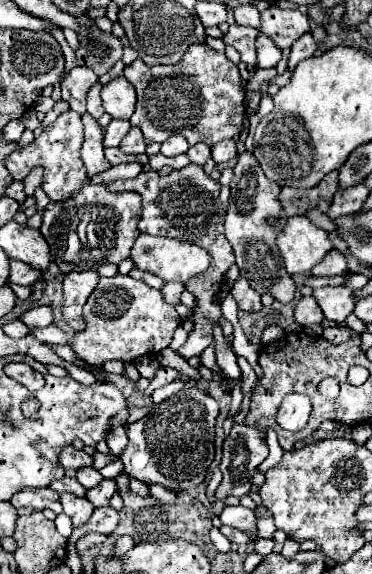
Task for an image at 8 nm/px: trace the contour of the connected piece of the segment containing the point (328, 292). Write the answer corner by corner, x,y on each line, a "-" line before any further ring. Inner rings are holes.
326,285
320,289
314,289
314,299
324,311
324,317
332,321
344,321
354,311
352,291
346,287

